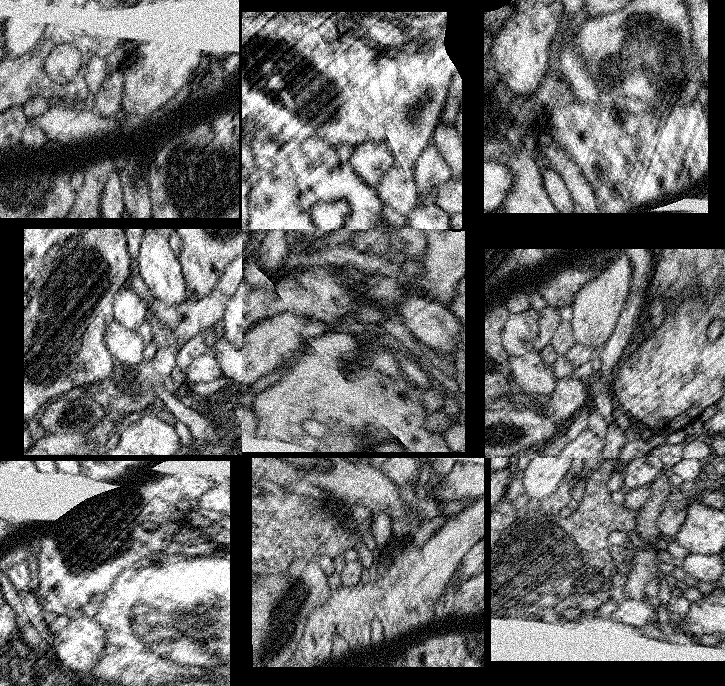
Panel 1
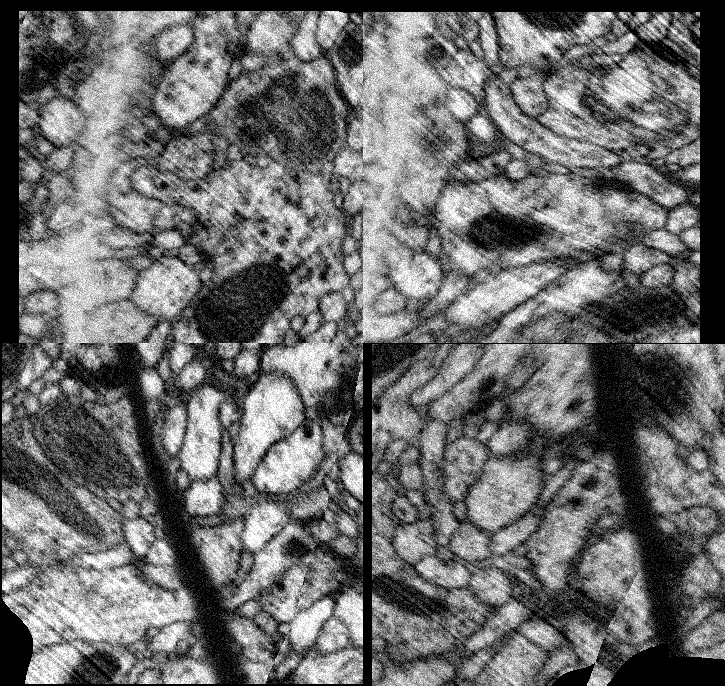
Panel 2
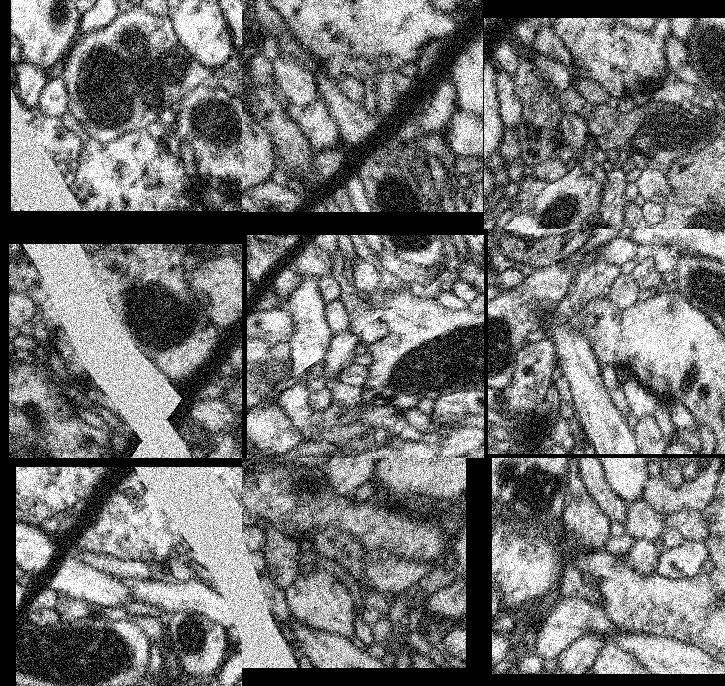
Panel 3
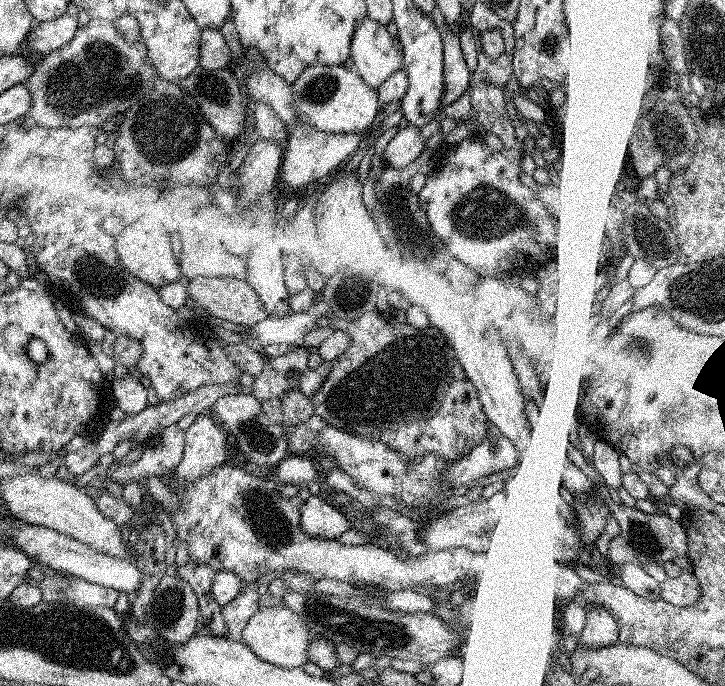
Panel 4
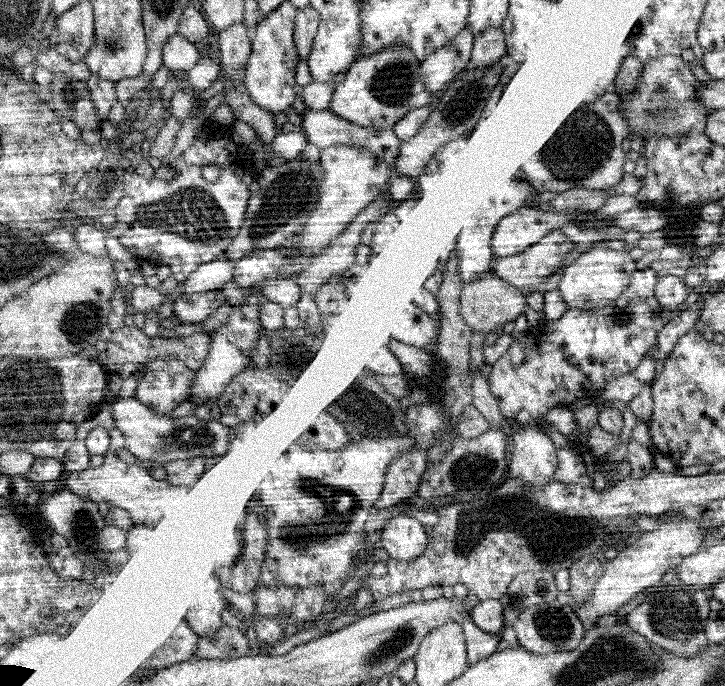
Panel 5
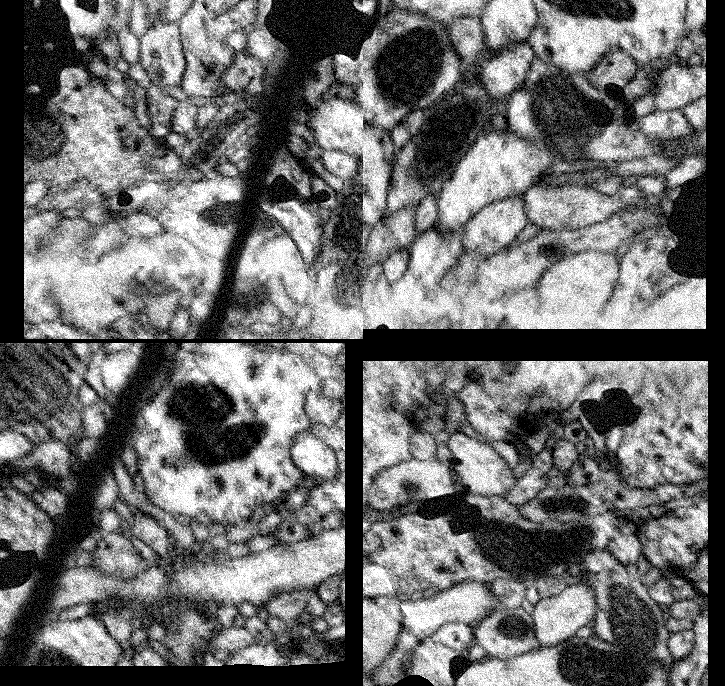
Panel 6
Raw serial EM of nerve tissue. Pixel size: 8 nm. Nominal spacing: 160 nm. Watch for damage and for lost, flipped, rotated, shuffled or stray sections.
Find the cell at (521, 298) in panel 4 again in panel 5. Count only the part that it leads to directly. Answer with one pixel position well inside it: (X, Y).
(211, 277)

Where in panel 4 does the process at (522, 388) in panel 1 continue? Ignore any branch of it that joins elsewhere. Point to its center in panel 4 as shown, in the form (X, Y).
(680, 591)

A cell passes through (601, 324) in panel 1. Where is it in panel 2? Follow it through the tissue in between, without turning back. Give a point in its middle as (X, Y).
(502, 495)

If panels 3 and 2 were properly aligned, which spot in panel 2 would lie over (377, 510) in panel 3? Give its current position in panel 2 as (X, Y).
(696, 591)

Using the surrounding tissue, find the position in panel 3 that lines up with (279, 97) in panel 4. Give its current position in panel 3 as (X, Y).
(312, 87)

